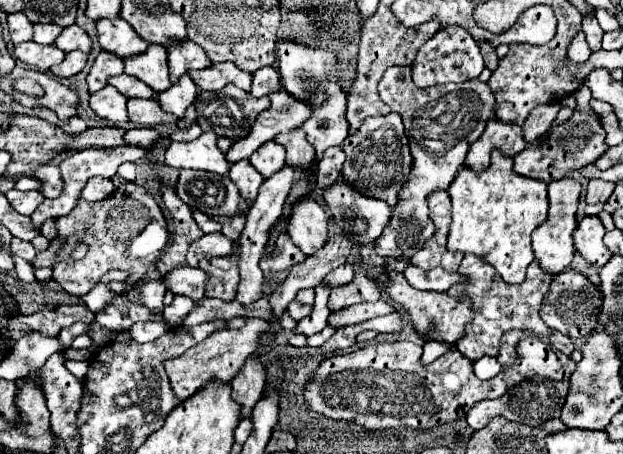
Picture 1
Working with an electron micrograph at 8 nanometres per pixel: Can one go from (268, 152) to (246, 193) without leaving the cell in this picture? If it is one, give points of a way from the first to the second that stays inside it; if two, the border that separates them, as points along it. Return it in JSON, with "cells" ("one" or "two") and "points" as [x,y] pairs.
{"cells":"two","points":[[249,158],[251,165],[253,165],[253,167],[257,171],[259,171],[259,173],[261,173],[261,175],[263,175],[264,179]]}

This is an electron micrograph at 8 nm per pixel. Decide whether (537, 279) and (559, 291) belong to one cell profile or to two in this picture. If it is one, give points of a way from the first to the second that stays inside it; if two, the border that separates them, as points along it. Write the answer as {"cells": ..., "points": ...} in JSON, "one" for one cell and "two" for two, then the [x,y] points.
{"cells":"two","points":[[554,276],[549,290],[544,296],[540,308],[540,316],[551,329],[560,331],[563,335],[573,340]]}

